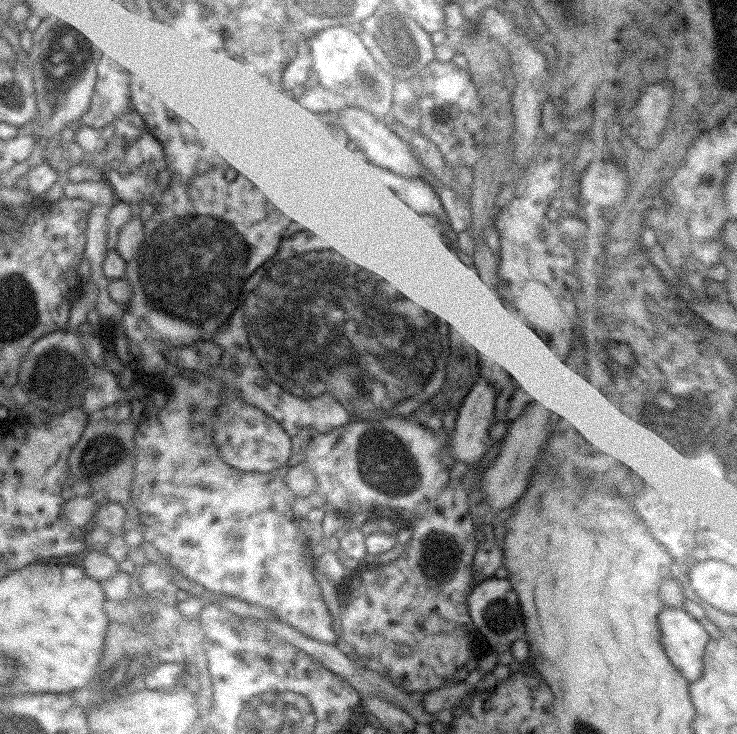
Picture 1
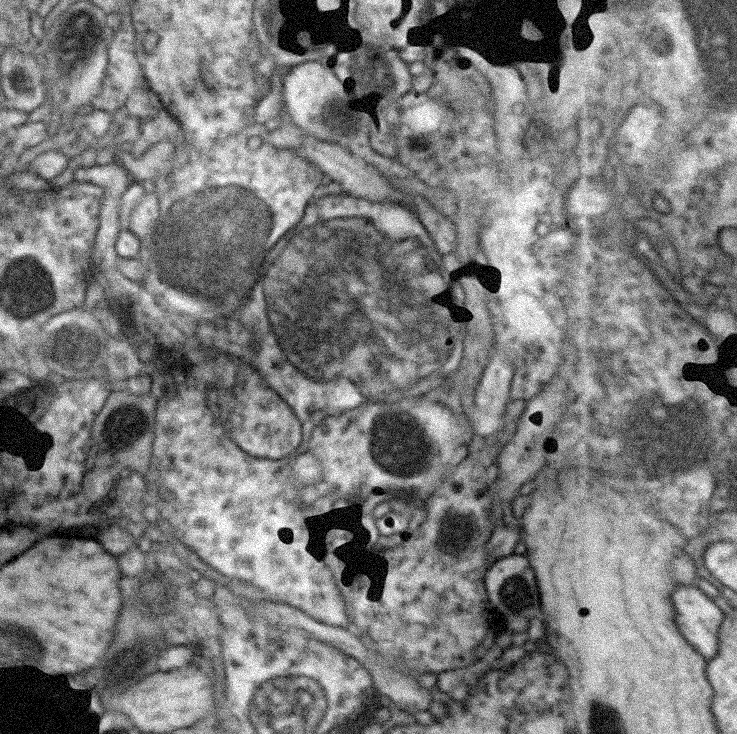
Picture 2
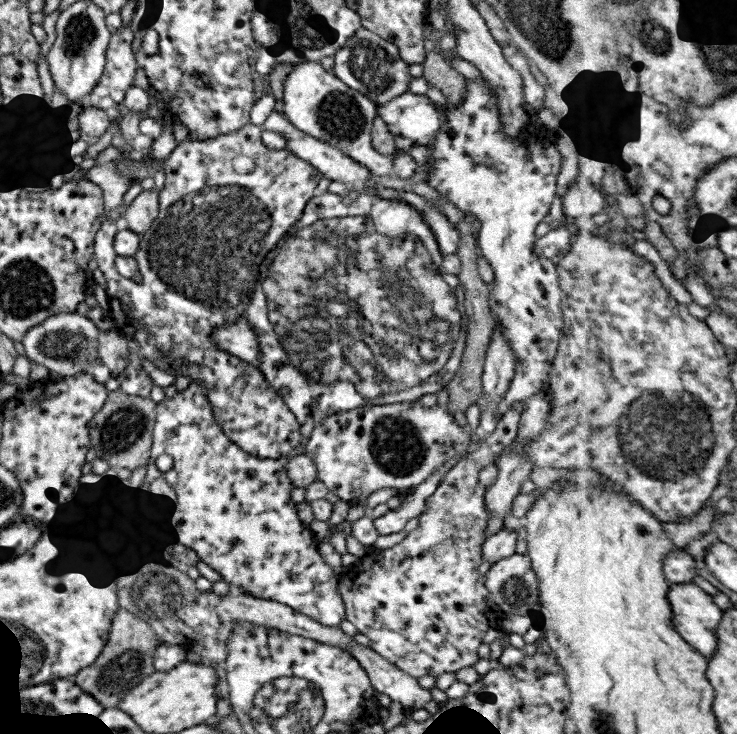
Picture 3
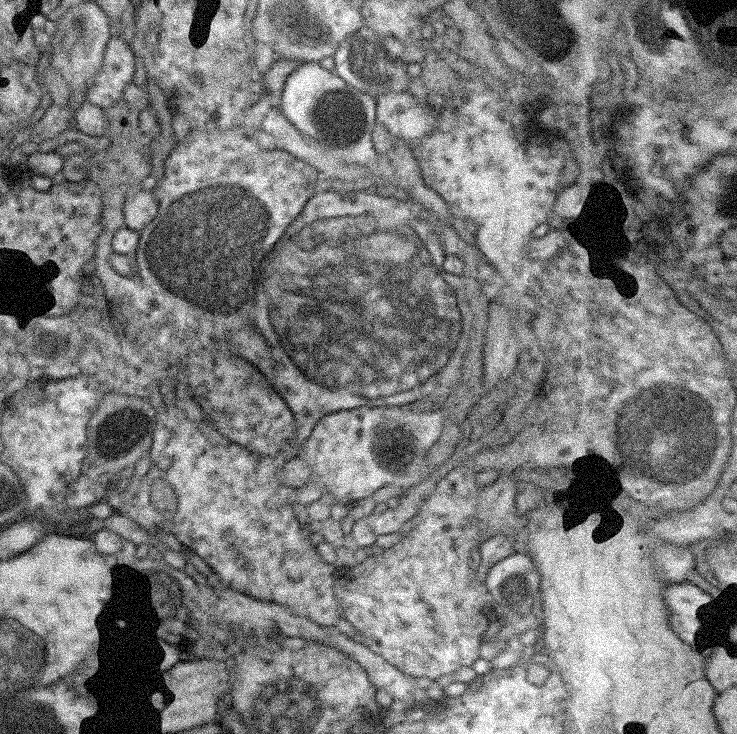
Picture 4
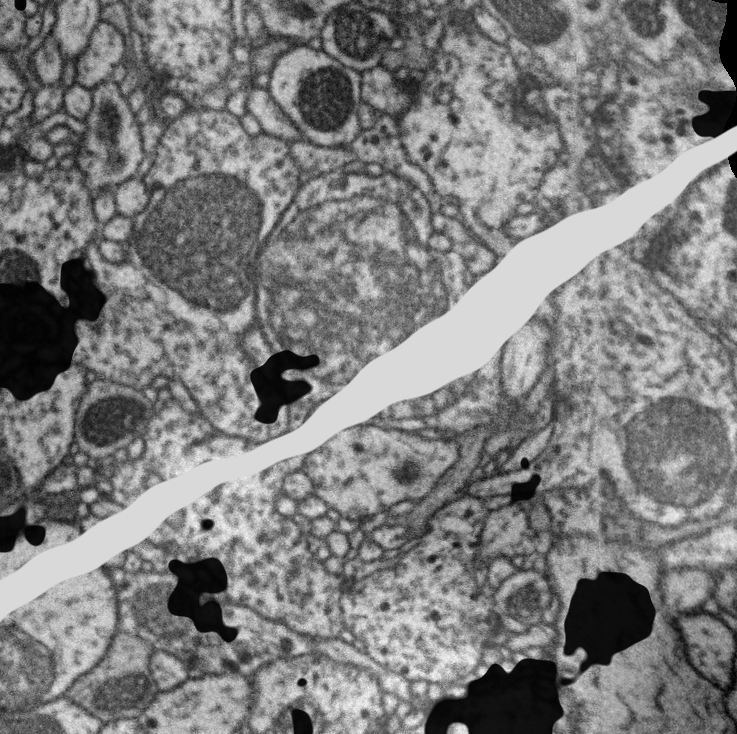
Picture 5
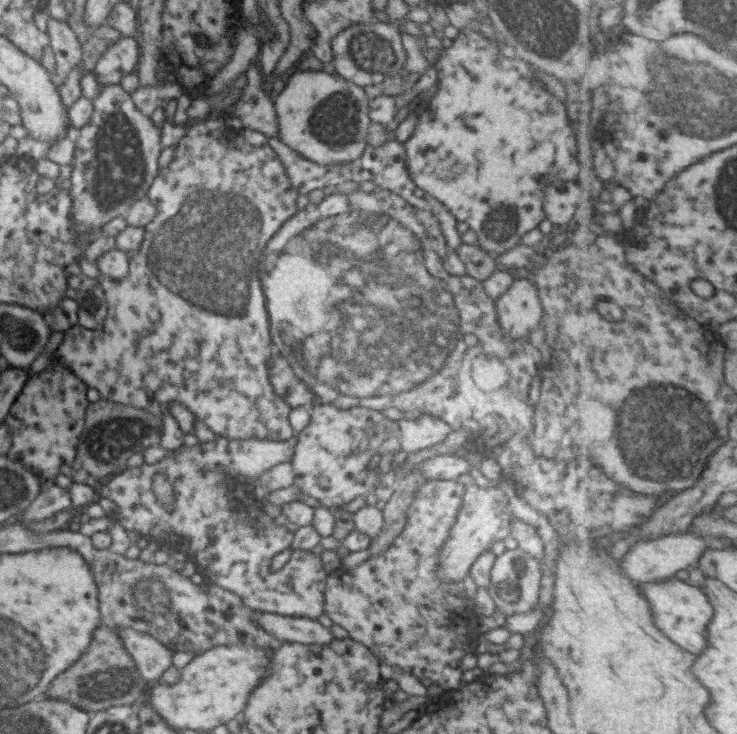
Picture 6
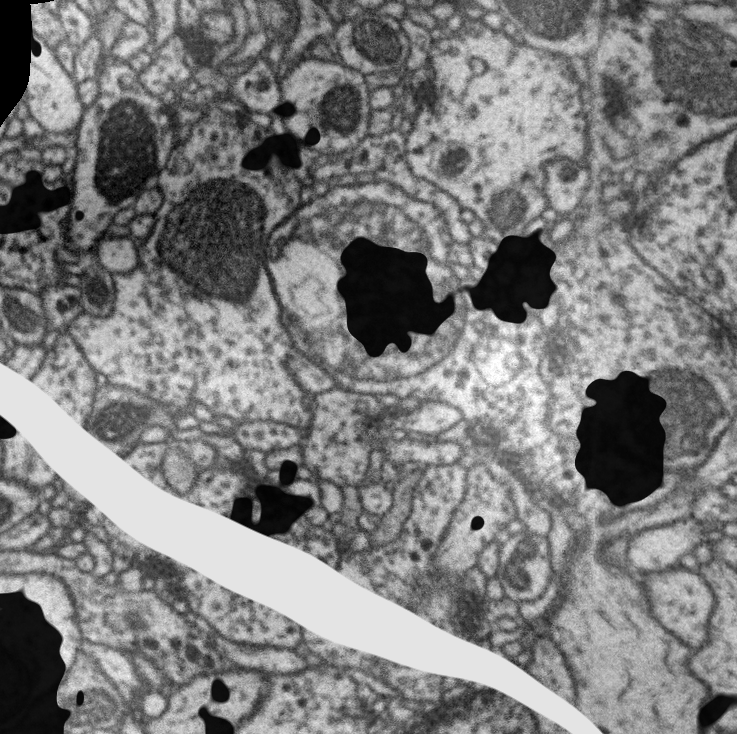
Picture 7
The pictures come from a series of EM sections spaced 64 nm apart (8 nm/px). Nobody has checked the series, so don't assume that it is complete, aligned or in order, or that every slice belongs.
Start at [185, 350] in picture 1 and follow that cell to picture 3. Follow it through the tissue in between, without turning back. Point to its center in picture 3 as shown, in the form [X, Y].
[236, 338]

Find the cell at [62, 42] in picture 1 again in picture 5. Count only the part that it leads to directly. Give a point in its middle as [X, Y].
[77, 12]

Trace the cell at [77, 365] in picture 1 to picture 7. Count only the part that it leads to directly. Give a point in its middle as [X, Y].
[20, 314]

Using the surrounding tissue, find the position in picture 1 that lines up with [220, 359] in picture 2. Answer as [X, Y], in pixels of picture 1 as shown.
[203, 382]

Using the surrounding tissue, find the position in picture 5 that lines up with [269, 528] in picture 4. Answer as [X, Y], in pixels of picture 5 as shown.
[277, 541]

